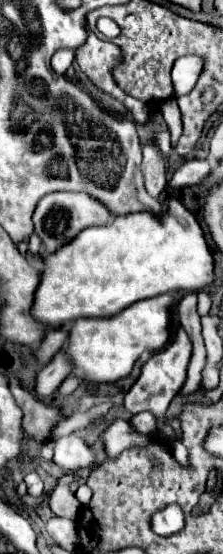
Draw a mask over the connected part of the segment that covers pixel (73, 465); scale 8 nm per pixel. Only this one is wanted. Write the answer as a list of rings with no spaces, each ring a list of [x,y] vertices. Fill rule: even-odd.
[[[78,435],[60,437],[54,441],[54,463],[68,473],[78,473],[82,469],[92,469],[96,455],[92,447]]]

